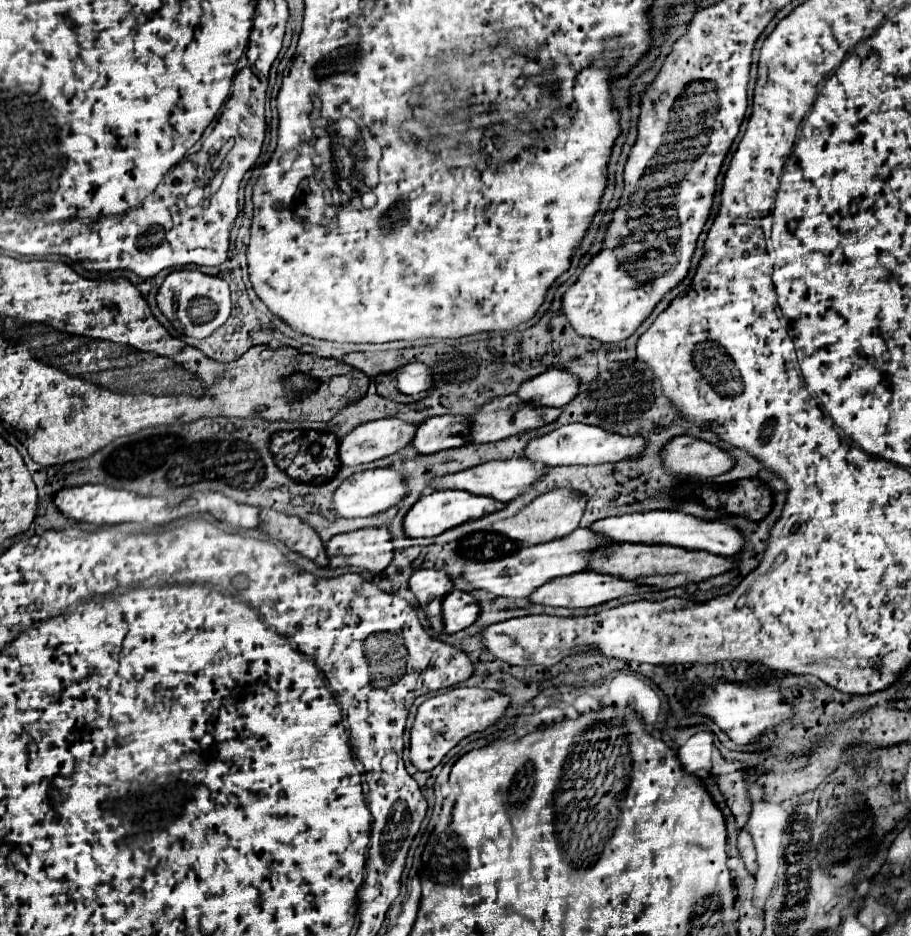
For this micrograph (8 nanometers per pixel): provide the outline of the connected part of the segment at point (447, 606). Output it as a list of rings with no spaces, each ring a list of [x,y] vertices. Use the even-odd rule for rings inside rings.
[[[453,589],[451,593],[447,593],[447,597],[443,597],[441,609],[443,609],[445,633],[457,633],[469,627],[481,611],[475,597],[459,589]]]

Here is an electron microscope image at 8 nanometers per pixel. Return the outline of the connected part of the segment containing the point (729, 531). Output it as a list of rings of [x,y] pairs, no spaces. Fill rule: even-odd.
[[[669,509],[605,517],[603,521],[591,523],[589,529],[615,543],[625,541],[625,543],[645,543],[645,545],[673,545],[673,547],[683,547],[689,551],[707,551],[713,555],[723,555],[723,557],[731,557],[739,553],[739,549],[743,547],[743,537],[735,527],[723,525],[717,521],[697,519],[693,515],[687,515],[681,511],[669,511]]]

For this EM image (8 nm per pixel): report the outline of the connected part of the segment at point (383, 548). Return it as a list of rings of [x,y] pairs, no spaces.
[[[369,527],[351,533],[341,533],[341,543],[347,543],[347,557],[333,555],[329,559],[329,569],[339,569],[347,565],[365,569],[375,575],[381,573],[393,559],[393,545],[387,527]]]

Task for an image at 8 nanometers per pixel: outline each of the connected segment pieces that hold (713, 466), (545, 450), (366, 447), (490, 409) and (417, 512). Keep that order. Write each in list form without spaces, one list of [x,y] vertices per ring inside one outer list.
[[[681,435],[673,437],[667,449],[663,449],[663,465],[683,477],[705,481],[729,471],[733,467],[733,457],[701,439]]]
[[[569,423],[563,425],[543,437],[533,437],[525,447],[525,457],[529,461],[541,463],[541,465],[599,465],[599,463],[615,463],[621,459],[637,457],[643,451],[645,439],[641,437],[621,437],[609,431],[603,431],[593,425],[585,423]]]
[[[379,419],[357,425],[351,433],[339,439],[341,465],[363,465],[399,451],[411,443],[415,425],[401,419]]]
[[[505,395],[505,397],[495,397],[479,409],[479,413],[471,415],[471,443],[489,443],[489,441],[499,441],[517,433],[523,433],[527,429],[541,427],[545,423],[551,423],[559,417],[561,409],[549,409],[549,407],[531,407],[523,403],[515,395]]]
[[[439,491],[439,493],[431,493],[431,495],[423,495],[403,517],[403,531],[407,537],[435,537],[439,533],[443,533],[449,527],[461,525],[469,519],[477,519],[485,513],[497,511],[501,509],[503,503],[489,499],[489,497],[479,497],[479,495],[471,495],[467,491]]]

